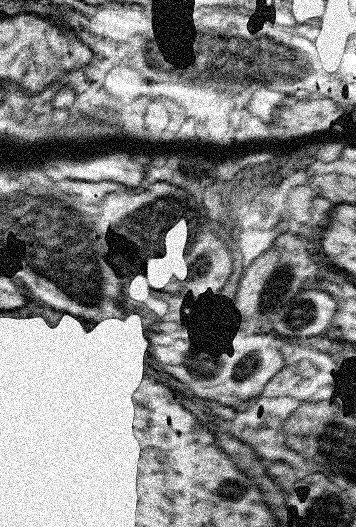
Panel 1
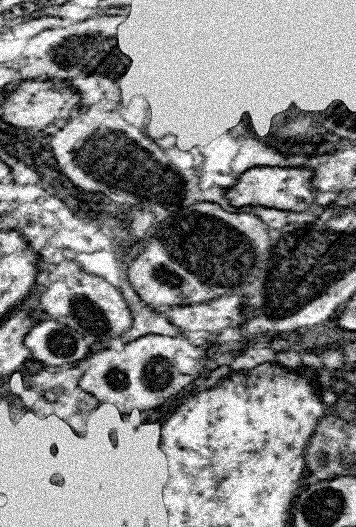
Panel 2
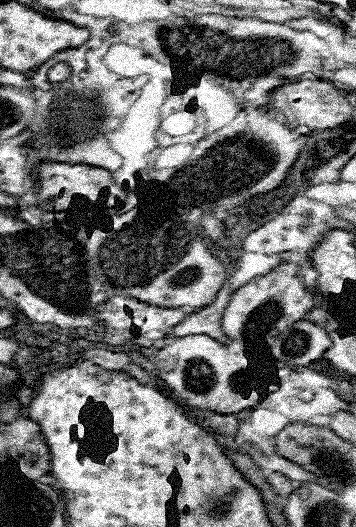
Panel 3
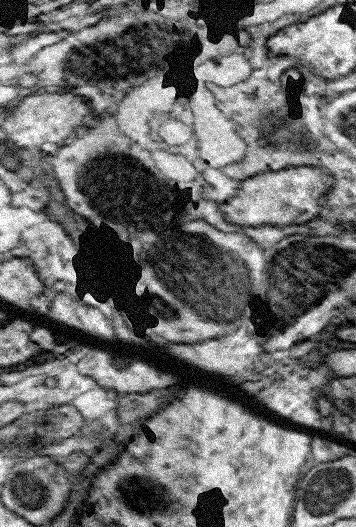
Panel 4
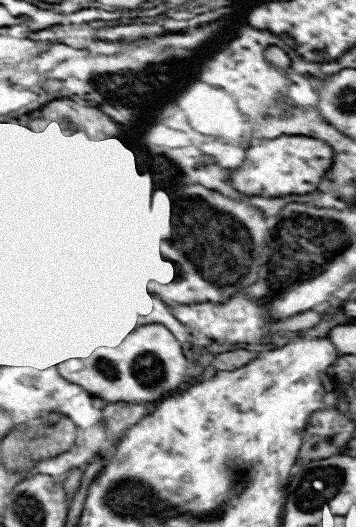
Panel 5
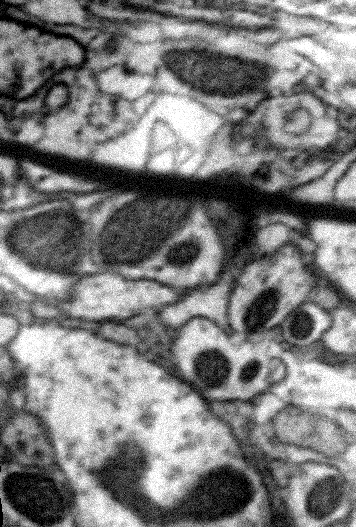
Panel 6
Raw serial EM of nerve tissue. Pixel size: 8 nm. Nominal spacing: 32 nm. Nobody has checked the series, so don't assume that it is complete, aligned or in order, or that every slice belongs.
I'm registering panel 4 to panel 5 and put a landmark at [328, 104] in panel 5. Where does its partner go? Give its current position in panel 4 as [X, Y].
[337, 127]

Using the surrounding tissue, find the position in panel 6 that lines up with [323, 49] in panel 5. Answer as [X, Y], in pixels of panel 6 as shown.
[15, 82]

